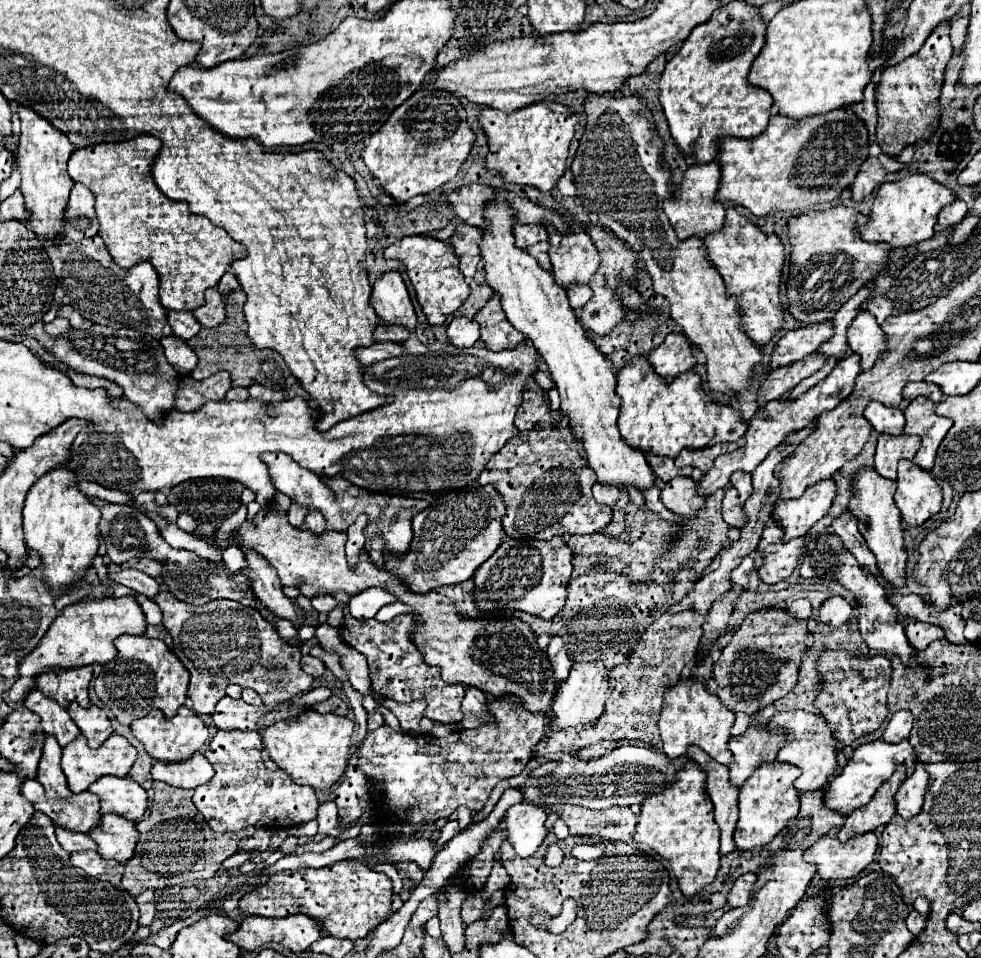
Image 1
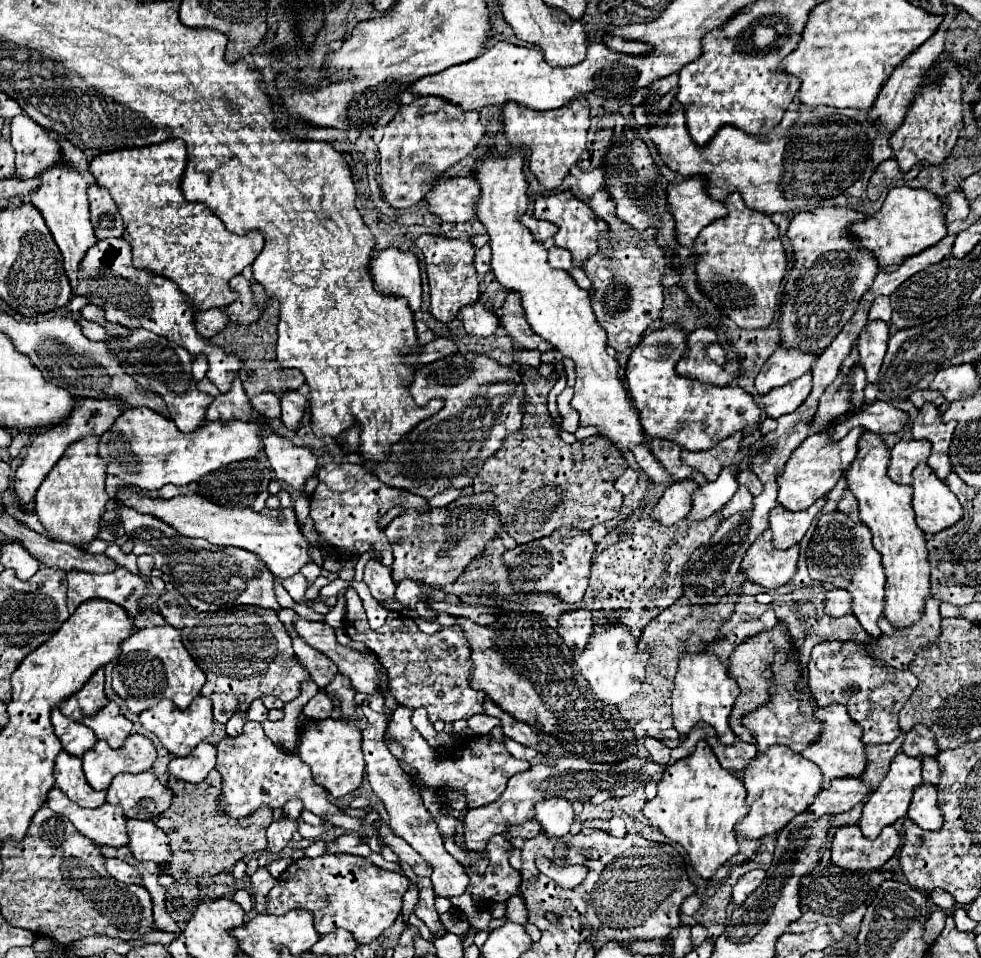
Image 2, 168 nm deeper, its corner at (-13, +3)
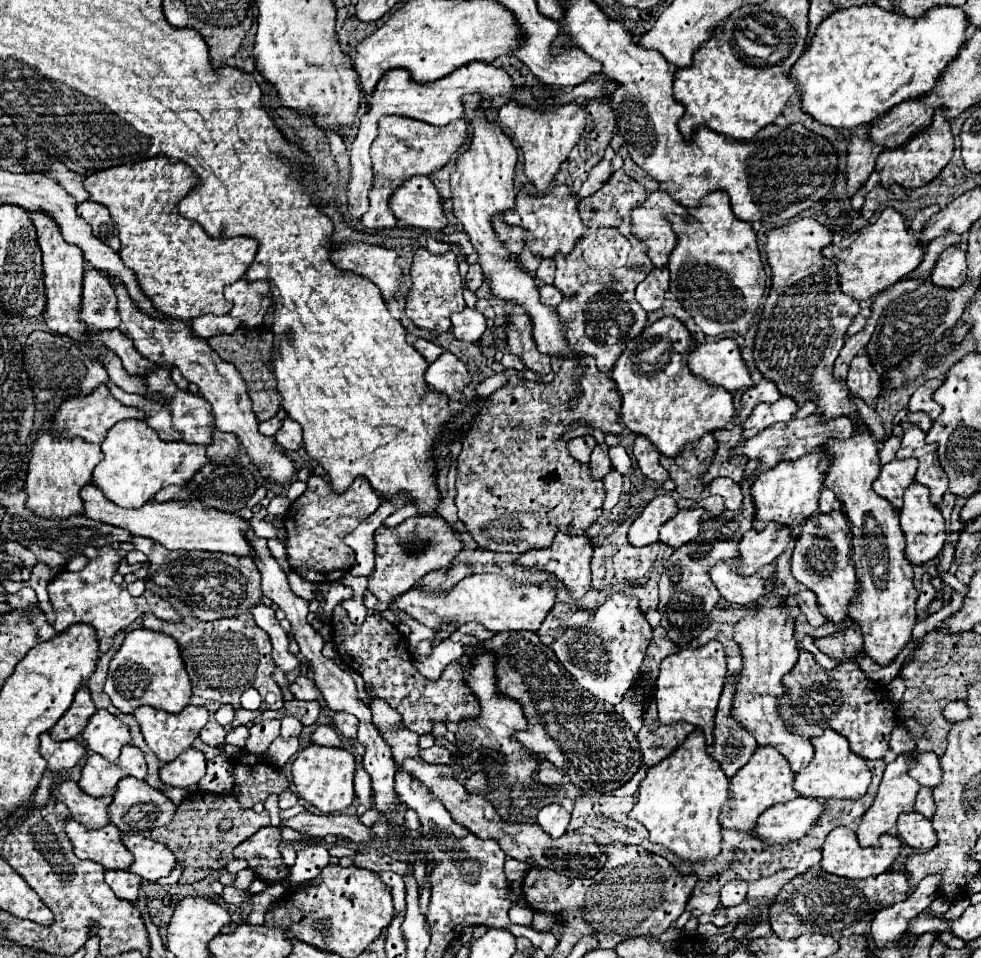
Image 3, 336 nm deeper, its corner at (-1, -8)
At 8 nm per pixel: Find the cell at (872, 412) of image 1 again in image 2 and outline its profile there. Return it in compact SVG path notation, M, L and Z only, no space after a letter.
M874 402L870 406L864 408L850 408L846 414L838 416L836 420L832 420L828 426L832 426L830 438L836 442L840 438L844 438L852 428L862 426L864 430L876 432L876 434L888 434L888 432L900 432L904 430L908 424L908 414L894 408L888 402Z

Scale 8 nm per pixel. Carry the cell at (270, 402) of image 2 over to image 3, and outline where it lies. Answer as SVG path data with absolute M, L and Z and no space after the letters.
M272 417L272 419L260 423L260 433L266 435L266 437L274 437L274 433L276 433L278 429L280 429L280 419L278 419L278 417Z

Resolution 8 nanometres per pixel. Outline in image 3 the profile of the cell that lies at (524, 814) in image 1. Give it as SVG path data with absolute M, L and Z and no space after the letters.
M552 803L552 805L546 805L540 809L538 813L538 825L552 837L552 839L558 839L566 833L566 827L570 823L570 813L558 805L558 803Z

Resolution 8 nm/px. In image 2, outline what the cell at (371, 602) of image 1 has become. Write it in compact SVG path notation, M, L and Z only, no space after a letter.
M404 580L398 584L396 588L396 600L400 600L404 606L408 606L410 610L416 608L416 604L422 600L422 592L420 592L420 584L414 580Z

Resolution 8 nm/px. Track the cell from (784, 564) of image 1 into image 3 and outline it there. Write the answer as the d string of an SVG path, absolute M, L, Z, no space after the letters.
M738 559L718 563L716 567L710 569L710 577L712 577L714 585L718 587L720 595L728 603L752 605L760 597L764 597L768 583L776 579L776 565L766 565L764 569L756 571L754 575L738 573L738 565L740 565Z

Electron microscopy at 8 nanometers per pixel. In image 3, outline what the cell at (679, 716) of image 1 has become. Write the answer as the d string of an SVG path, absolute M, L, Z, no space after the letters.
M710 641L698 649L682 649L668 655L660 665L660 675L656 681L656 705L662 725L674 725L678 721L692 723L704 731L706 745L714 741L714 715L716 705L726 681L726 655L722 643Z

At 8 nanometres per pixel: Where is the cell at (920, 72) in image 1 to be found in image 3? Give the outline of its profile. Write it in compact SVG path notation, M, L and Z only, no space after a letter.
M936 109L932 125L920 133L916 133L908 143L896 147L896 149L884 149L878 159L876 159L876 169L880 173L880 185L890 187L894 183L906 187L906 189L916 189L932 181L952 159L954 151L954 137L950 131L950 123L944 117L942 109Z

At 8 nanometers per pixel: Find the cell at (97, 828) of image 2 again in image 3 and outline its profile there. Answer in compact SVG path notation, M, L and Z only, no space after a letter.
M68 819L66 835L74 845L76 857L96 861L106 869L128 869L134 861L132 853L120 841L120 831L112 823L100 829L88 829Z

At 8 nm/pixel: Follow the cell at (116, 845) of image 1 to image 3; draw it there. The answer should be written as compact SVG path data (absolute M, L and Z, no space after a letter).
M140 833L122 835L122 843L134 855L134 863L130 865L130 871L146 881L158 881L166 877L176 865L176 859L166 845L152 841Z

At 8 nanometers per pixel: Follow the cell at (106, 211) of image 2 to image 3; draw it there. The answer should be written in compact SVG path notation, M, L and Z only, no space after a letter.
M84 201L78 203L76 213L92 227L92 233L108 247L112 247L114 251L120 249L120 241L118 241L118 231L116 231L116 223L112 221L108 209L100 203L92 203L92 201Z

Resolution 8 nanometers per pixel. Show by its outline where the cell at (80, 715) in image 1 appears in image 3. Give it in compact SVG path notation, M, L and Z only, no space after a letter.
M98 709L90 717L80 737L88 743L90 751L102 755L108 761L116 761L120 755L120 749L130 743L128 727L106 709Z

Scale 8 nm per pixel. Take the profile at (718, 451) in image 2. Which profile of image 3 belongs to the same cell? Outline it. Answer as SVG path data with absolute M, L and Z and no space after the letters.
M712 433L688 443L678 457L660 457L660 465L670 473L676 491L684 499L698 497L704 491L704 473L714 461L716 437Z

